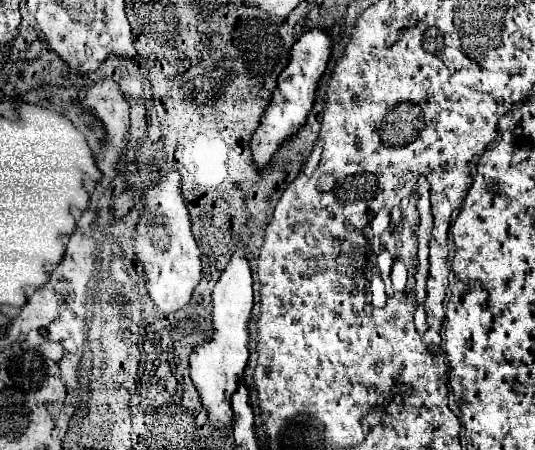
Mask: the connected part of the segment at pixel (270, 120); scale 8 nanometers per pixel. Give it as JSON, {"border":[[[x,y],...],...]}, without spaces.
{"border":[[[320,28],[308,30],[292,46],[290,62],[280,74],[276,92],[272,94],[272,104],[264,112],[258,132],[254,132],[254,138],[252,138],[252,154],[254,154],[254,162],[258,168],[264,168],[268,160],[272,158],[272,154],[278,150],[278,146],[306,122],[306,116],[310,114],[310,108],[316,100],[318,82],[328,68],[330,56],[332,56],[332,38],[326,30],[320,30]]]}

